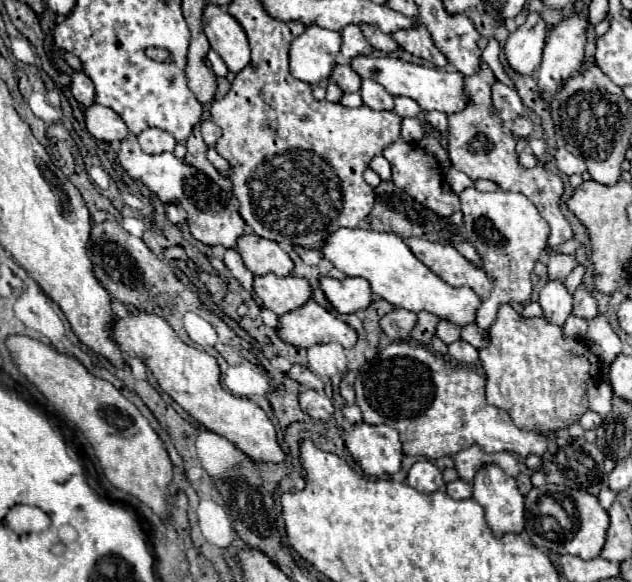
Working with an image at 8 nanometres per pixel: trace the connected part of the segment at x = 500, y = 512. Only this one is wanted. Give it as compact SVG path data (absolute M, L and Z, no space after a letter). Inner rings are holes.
M485 464L477 470L473 478L473 500L477 500L485 510L485 520L489 528L501 536L503 532L519 534L525 528L525 514L523 514L523 496L517 488L515 478L505 474L497 464Z

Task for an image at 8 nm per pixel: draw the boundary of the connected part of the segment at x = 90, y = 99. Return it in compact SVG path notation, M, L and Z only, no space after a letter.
M73 72L71 76L71 92L75 96L75 100L79 104L83 104L85 108L93 106L95 102L95 88L93 88L93 82L87 74L83 72Z

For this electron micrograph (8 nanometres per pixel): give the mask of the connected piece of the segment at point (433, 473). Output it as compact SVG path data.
M423 460L423 462L415 462L407 474L407 484L411 488L415 488L417 492L437 492L437 490L443 490L445 482L441 478L441 470L429 462L429 460Z

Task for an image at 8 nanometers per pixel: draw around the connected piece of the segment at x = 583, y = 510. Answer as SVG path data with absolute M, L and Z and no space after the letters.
M573 490L571 498L575 500L575 508L579 512L579 528L569 540L563 540L559 554L573 554L583 560L591 560L603 550L605 534L609 528L609 514L599 504L597 496L589 492Z

